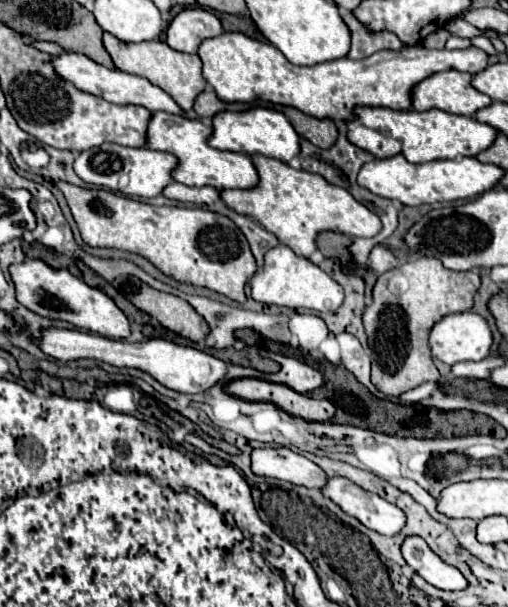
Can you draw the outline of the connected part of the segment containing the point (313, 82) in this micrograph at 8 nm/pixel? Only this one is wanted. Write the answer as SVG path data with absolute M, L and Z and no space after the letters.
M225 32L217 38L209 38L199 48L199 58L203 60L203 76L205 80L215 88L219 100L223 102L273 102L283 106L293 106L309 116L315 118L329 118L335 122L349 122L355 120L355 108L357 106L385 106L393 110L411 110L411 90L425 78L443 72L443 70L459 70L477 74L483 72L489 66L487 52L469 46L465 50L429 50L423 46L403 46L401 50L379 50L373 56L365 60L351 60L351 58L339 58L331 62L321 62L315 66L295 66L291 64L281 50L277 50L273 44L265 44L259 40L253 40L239 32Z

